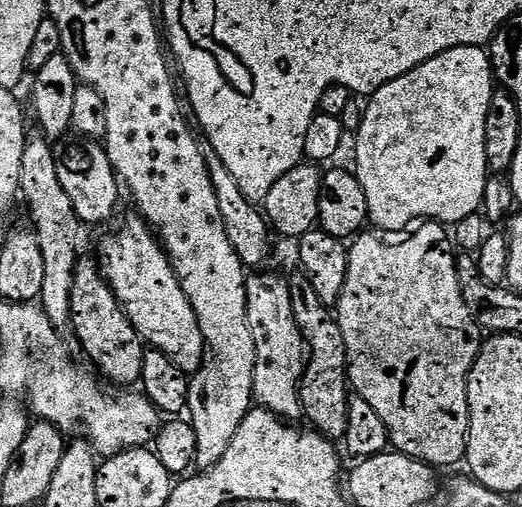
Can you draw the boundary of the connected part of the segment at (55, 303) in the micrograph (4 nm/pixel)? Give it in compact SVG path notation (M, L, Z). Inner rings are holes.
M44 136L29 137L26 141L21 168L21 190L24 202L28 202L31 216L34 218L33 229L40 242L44 259L44 283L39 303L58 332L66 334L73 327L71 316L72 283L75 268L82 252L90 244L91 229L79 220L72 206L72 200L60 185L56 173L53 145ZM82 249L82 251L80 251Z

